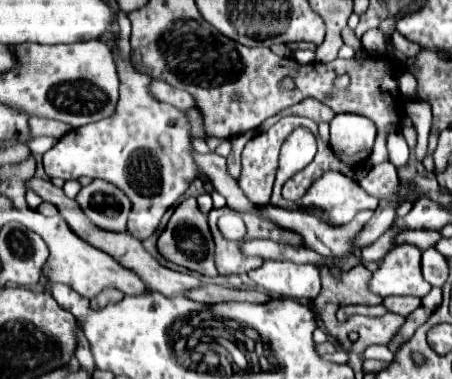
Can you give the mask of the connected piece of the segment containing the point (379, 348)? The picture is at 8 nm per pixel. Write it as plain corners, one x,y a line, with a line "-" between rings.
376,345
376,347
368,347
366,351
364,351
364,357
368,357
368,359
382,359
382,361
392,361
392,353
390,353
390,349
386,347
386,345

